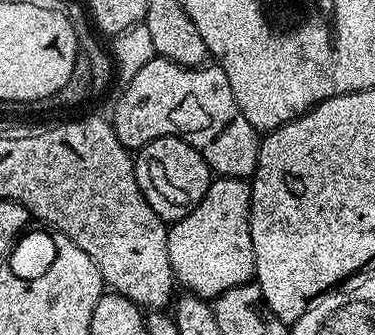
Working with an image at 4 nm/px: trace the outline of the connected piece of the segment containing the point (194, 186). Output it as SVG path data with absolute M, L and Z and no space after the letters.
M176 136L156 138L142 146L135 154L135 169L147 204L169 224L178 222L200 204L211 181L210 168L200 152Z

